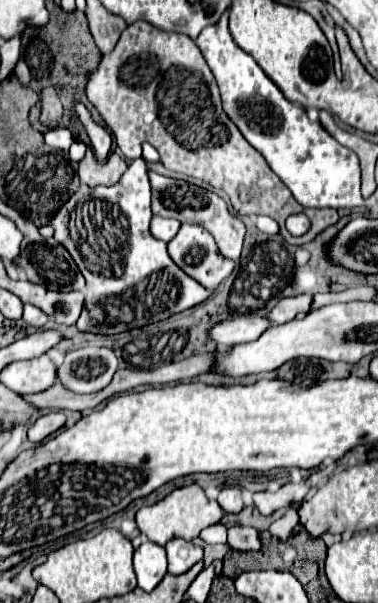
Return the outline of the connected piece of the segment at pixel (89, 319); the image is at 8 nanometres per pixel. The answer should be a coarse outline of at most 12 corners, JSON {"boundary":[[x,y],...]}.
{"boundary":[[148,167],[50,221],[86,277],[80,331],[124,333],[210,295],[152,237]]}

